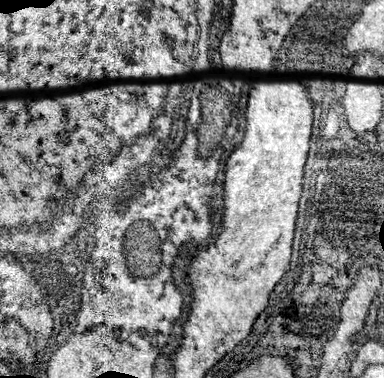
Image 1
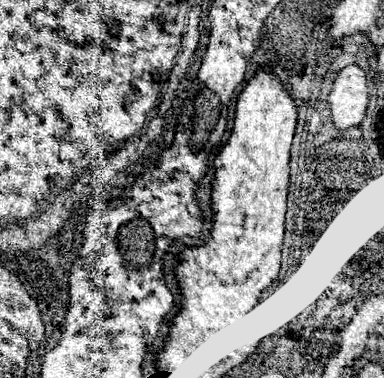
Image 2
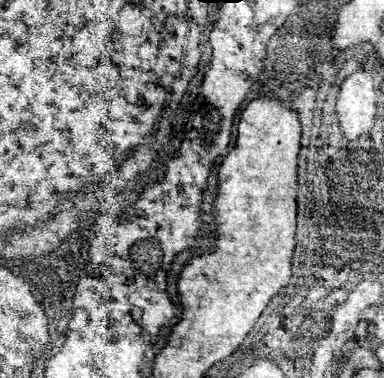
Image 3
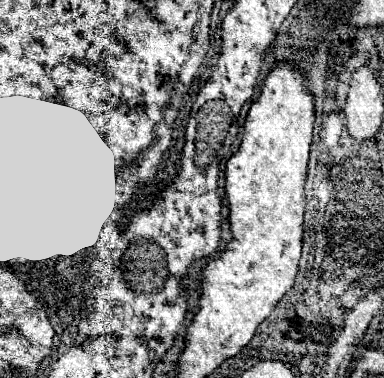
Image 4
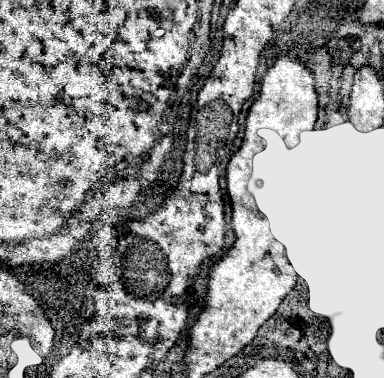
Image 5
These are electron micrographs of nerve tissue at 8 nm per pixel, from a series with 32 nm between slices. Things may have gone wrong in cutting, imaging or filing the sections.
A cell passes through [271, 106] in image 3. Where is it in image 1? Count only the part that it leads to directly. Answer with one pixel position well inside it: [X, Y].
[265, 176]

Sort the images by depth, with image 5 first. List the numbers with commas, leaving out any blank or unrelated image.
5, 4, 1, 2, 3

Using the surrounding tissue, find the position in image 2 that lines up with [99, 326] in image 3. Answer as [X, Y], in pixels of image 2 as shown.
[96, 319]

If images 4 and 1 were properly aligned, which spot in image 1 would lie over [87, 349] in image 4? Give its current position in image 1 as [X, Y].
[87, 340]

